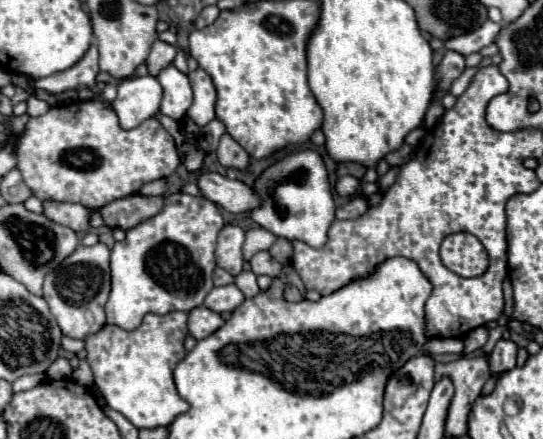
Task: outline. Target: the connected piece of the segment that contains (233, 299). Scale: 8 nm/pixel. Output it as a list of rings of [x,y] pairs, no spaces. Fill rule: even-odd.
[[[230,283],[224,287],[214,287],[210,291],[210,295],[206,295],[204,305],[216,313],[224,313],[224,311],[234,311],[246,297],[242,295],[242,291]]]

